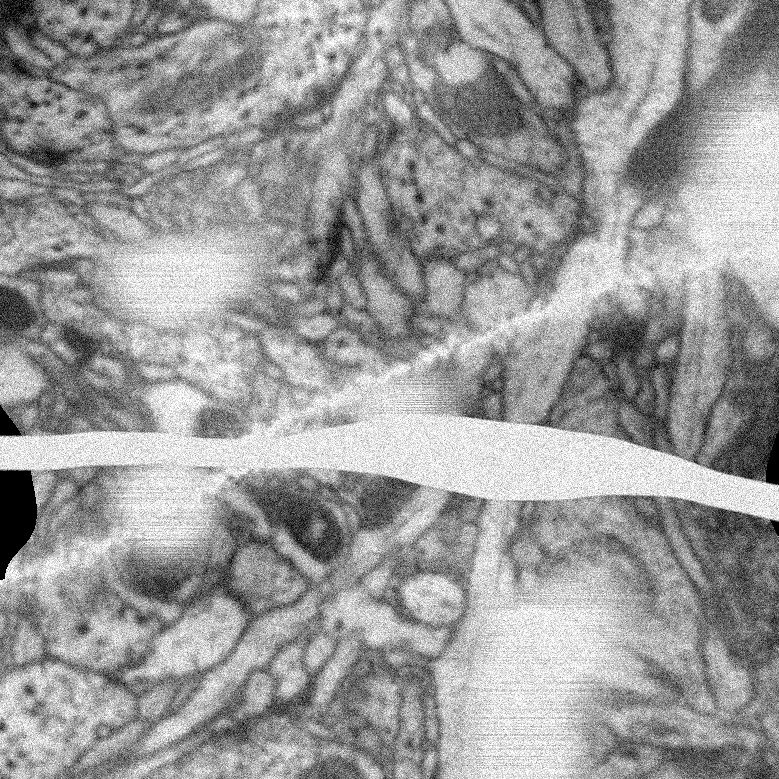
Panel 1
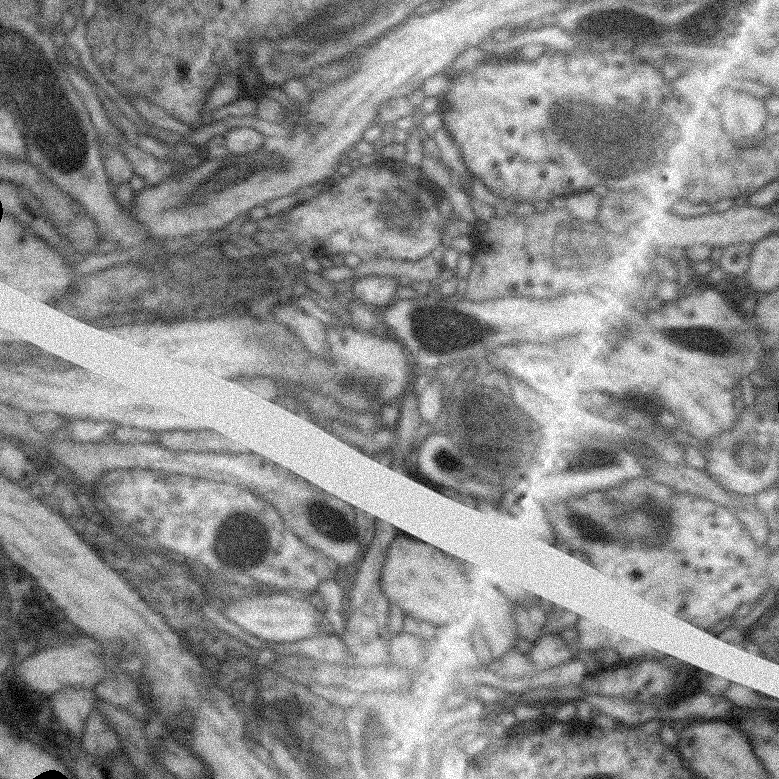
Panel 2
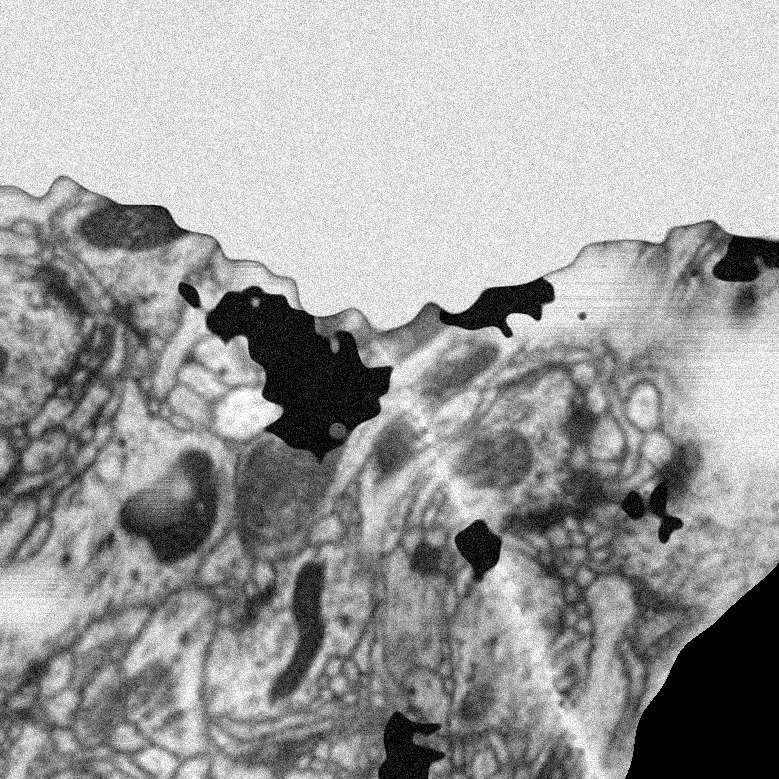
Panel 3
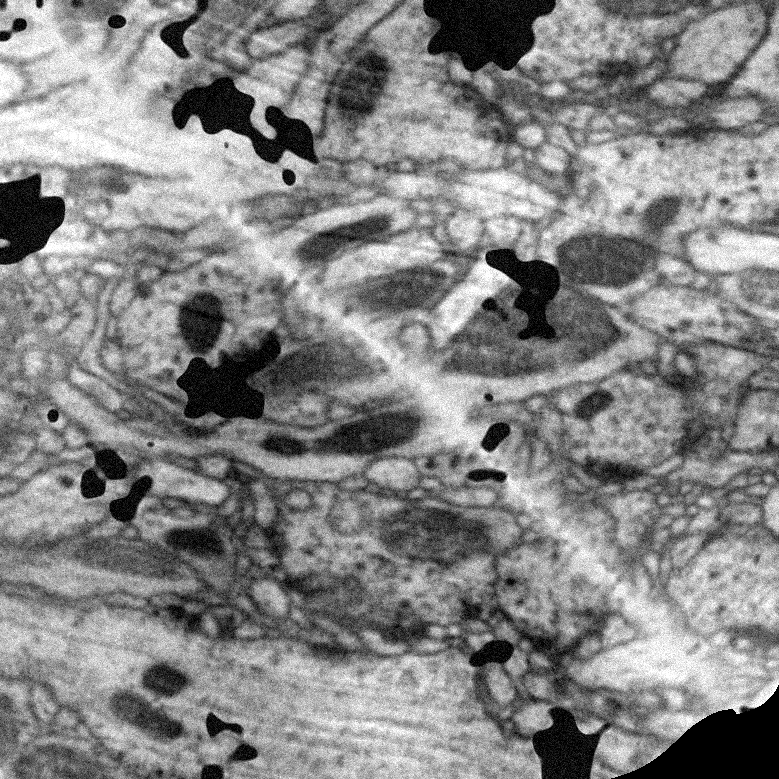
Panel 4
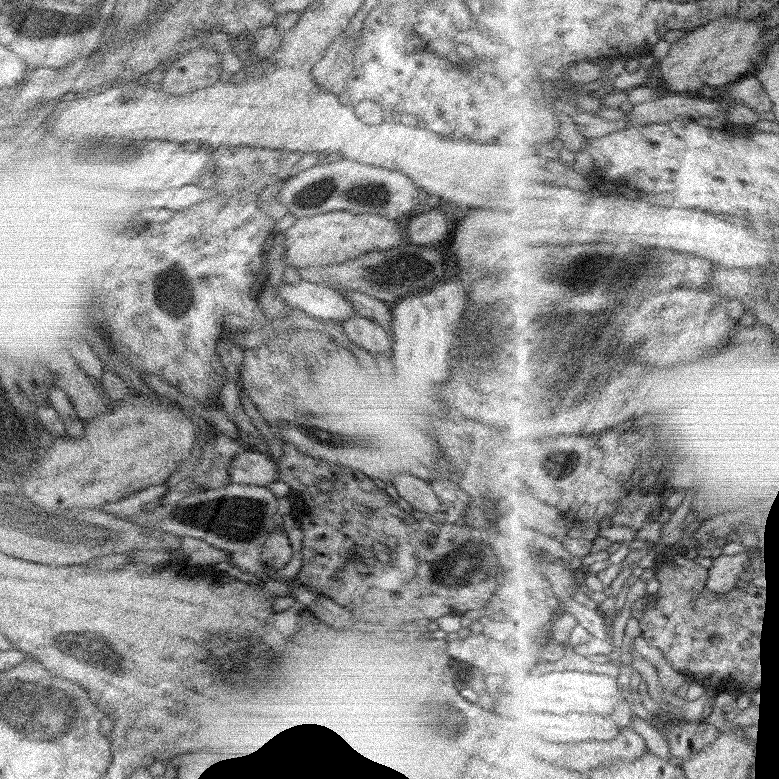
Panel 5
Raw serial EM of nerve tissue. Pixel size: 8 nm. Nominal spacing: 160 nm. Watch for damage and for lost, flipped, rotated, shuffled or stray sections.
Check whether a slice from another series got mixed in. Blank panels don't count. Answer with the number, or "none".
none

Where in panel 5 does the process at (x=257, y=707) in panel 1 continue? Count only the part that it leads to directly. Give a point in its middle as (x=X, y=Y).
(x=479, y=239)

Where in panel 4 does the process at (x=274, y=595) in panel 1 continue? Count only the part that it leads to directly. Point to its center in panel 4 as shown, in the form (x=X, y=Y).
(x=366, y=262)

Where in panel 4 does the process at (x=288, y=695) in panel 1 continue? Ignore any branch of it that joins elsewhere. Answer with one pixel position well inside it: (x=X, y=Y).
(x=467, y=228)

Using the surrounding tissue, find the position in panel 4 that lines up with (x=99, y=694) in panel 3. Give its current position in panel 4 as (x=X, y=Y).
(x=769, y=281)

